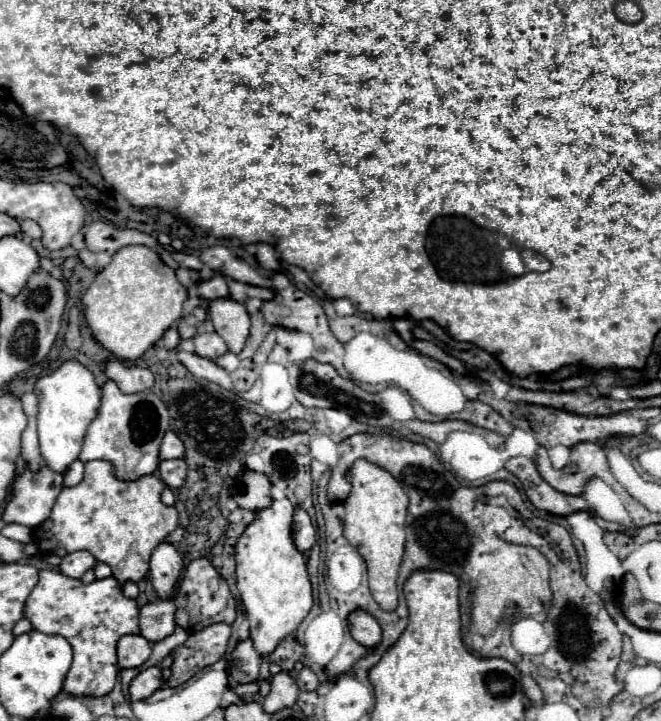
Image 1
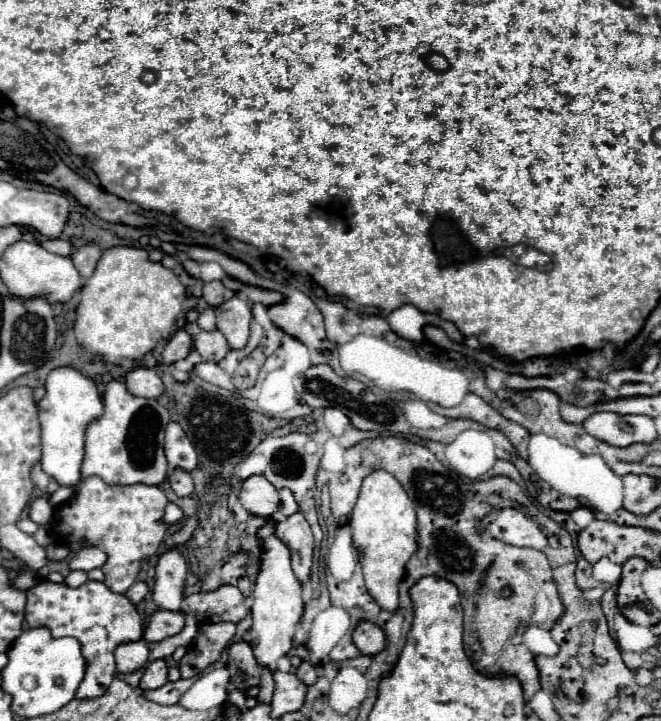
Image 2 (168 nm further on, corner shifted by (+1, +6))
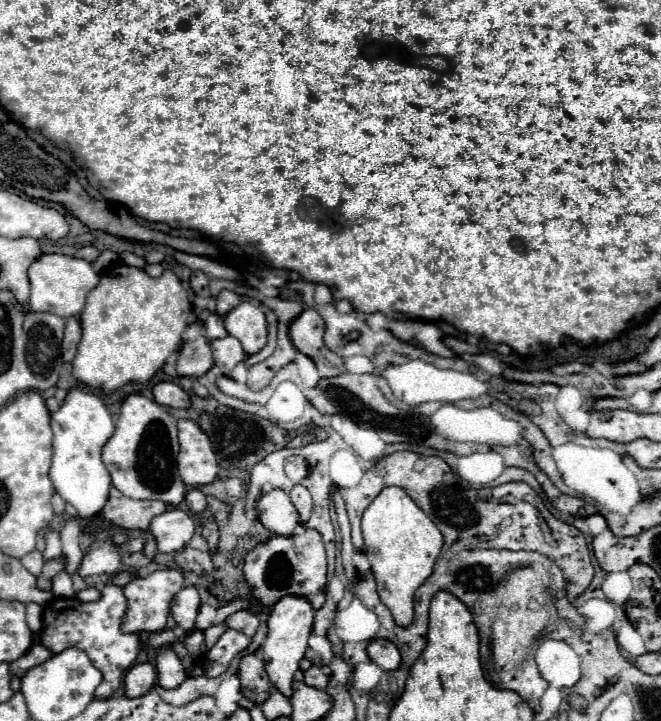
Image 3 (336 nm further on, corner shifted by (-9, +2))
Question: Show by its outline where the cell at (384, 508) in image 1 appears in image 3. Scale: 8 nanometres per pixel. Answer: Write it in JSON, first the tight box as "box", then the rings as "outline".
{"box":[362,486,442,626],"outline":[[[386,486],[362,514],[364,554],[372,564],[378,596],[392,612],[398,626],[408,626],[414,616],[414,592],[432,574],[442,548],[442,534],[434,522],[398,486]]]}

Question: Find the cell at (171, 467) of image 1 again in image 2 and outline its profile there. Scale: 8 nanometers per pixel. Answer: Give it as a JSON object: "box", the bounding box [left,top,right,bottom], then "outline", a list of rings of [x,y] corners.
{"box":[168,470,194,498],"outline":[[[174,470],[174,472],[170,472],[168,482],[170,482],[170,486],[172,486],[172,490],[174,490],[176,496],[182,496],[182,498],[184,498],[184,496],[190,496],[190,494],[194,492],[192,478],[190,478],[190,474],[184,472],[184,470]]]}

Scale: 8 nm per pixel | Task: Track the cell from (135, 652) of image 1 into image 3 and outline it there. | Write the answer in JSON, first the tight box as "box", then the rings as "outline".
{"box":[124,662,156,698],"outline":[[[150,662],[134,664],[126,672],[124,684],[126,684],[126,696],[130,696],[130,698],[142,696],[144,692],[148,692],[156,684],[156,668]]]}

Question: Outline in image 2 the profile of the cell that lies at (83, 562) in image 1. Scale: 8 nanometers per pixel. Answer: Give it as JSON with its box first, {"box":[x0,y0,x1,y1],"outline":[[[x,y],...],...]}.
{"box":[70,546,106,570],"outline":[[[84,546],[70,558],[70,570],[94,570],[106,564],[106,552],[96,546]]]}

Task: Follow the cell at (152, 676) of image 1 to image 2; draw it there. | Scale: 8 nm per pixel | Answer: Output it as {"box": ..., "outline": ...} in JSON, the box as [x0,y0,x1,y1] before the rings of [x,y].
{"box":[140,660,168,690],"outline":[[[152,660],[146,670],[144,676],[140,680],[140,688],[148,690],[148,688],[160,688],[168,682],[168,666],[164,660]]]}

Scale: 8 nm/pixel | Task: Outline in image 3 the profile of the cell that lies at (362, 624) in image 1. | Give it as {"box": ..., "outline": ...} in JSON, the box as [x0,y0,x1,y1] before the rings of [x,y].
{"box":[368,638,400,672],"outline":[[[374,638],[368,642],[368,656],[374,664],[378,664],[386,672],[392,672],[400,666],[398,648],[390,640],[384,640],[384,638]]]}

